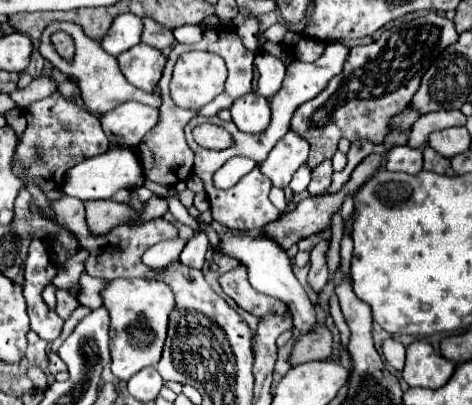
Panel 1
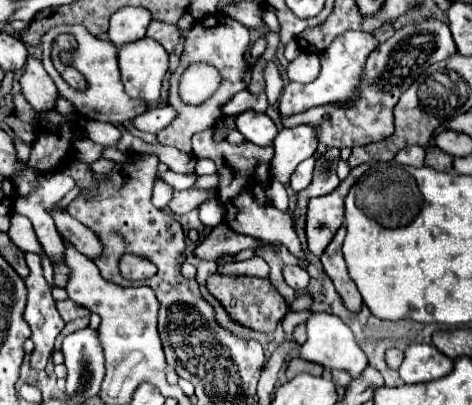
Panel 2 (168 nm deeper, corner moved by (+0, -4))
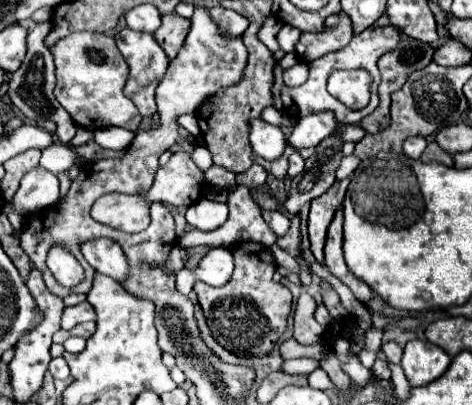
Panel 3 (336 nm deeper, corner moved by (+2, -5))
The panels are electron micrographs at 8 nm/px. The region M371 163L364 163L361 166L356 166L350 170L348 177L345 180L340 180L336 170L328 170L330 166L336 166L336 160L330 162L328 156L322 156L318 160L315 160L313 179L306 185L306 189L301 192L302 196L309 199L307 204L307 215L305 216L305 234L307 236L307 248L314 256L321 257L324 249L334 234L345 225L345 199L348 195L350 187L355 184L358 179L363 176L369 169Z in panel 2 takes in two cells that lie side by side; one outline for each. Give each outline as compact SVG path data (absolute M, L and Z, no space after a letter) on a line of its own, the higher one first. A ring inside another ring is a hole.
M322 156L315 160L313 179L306 185L306 189L301 192L302 196L312 199L318 196L330 194L339 186L341 180L338 178L336 170L328 170L330 166L336 166L336 160L330 162L328 156Z
M364 163L361 166L356 166L350 170L348 177L342 180L338 187L330 194L325 194L324 196L318 196L309 199L309 204L307 204L307 215L305 216L305 234L307 236L307 248L314 256L321 257L324 249L330 241L334 234L340 229L341 226L345 225L345 199L348 195L350 187L355 184L358 179L363 176L369 169L371 163Z

